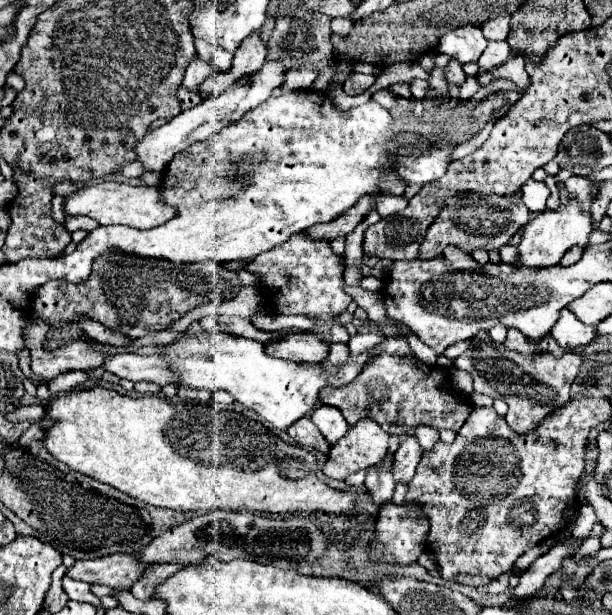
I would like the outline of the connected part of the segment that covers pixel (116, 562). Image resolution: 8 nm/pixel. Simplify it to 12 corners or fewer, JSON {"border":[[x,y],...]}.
{"border":[[112,554],[76,560],[66,576],[130,590],[146,564]]}

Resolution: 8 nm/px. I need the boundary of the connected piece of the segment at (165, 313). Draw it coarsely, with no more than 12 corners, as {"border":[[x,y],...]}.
{"border":[[110,254],[46,282],[32,316],[142,338],[238,290],[210,260]]}

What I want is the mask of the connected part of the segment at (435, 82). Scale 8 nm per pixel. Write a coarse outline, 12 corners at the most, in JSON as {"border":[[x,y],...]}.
{"border":[[436,54],[436,68],[428,78],[430,88],[450,97],[446,81],[448,56]]}

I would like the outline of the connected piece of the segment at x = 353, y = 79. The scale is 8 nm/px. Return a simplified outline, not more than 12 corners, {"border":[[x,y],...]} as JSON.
{"border":[[352,72],[344,82],[346,94],[360,94],[374,84],[374,76]]}

